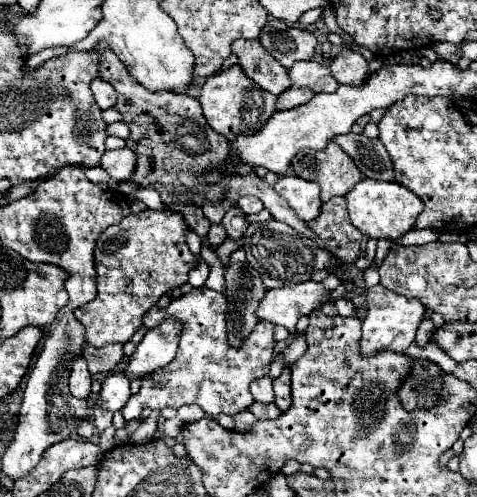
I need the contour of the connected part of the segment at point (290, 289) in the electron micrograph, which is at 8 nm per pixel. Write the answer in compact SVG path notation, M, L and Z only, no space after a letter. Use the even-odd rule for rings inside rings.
M314 281L288 285L280 289L268 289L256 309L256 315L258 319L270 321L274 325L284 325L286 329L294 331L302 315L310 315L328 299L330 291L326 291L322 283Z

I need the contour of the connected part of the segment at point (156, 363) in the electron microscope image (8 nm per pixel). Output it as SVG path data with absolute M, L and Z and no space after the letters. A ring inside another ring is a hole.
M168 319L166 323L160 323L158 327L146 331L144 339L130 355L128 365L122 373L132 381L136 377L144 377L166 367L176 355L180 333L182 327L174 319Z

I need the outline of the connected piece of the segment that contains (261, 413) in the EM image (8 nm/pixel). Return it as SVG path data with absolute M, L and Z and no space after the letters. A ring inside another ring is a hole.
M254 401L250 407L248 407L248 411L252 411L258 419L276 419L282 411L278 411L278 407L274 405L274 403L268 403L268 405L264 405L264 403L258 403L258 401Z

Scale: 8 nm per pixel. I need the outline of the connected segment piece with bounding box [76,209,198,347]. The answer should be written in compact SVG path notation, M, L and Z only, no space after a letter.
M146 209L142 215L126 215L110 233L100 235L96 247L98 297L76 311L78 321L86 327L86 341L90 345L126 343L142 327L142 315L162 295L188 281L188 271L196 267L198 259L190 253L184 233L186 221L180 213Z

